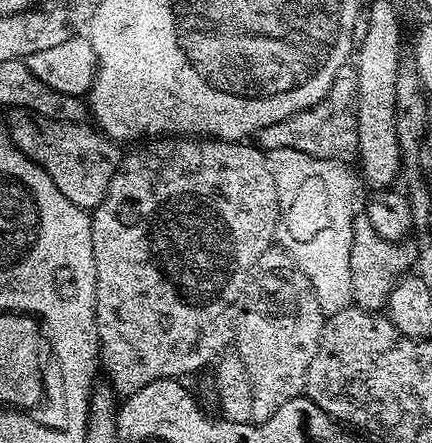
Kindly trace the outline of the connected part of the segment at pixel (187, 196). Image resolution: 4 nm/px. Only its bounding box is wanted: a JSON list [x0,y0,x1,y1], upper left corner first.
[91,135,280,398]

